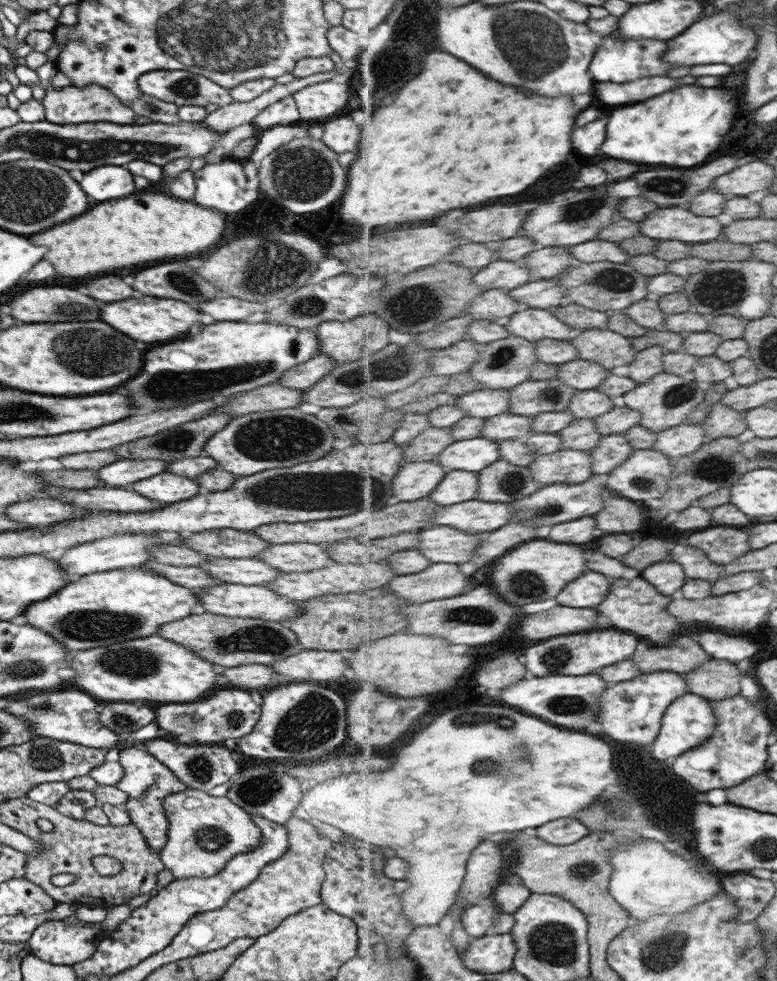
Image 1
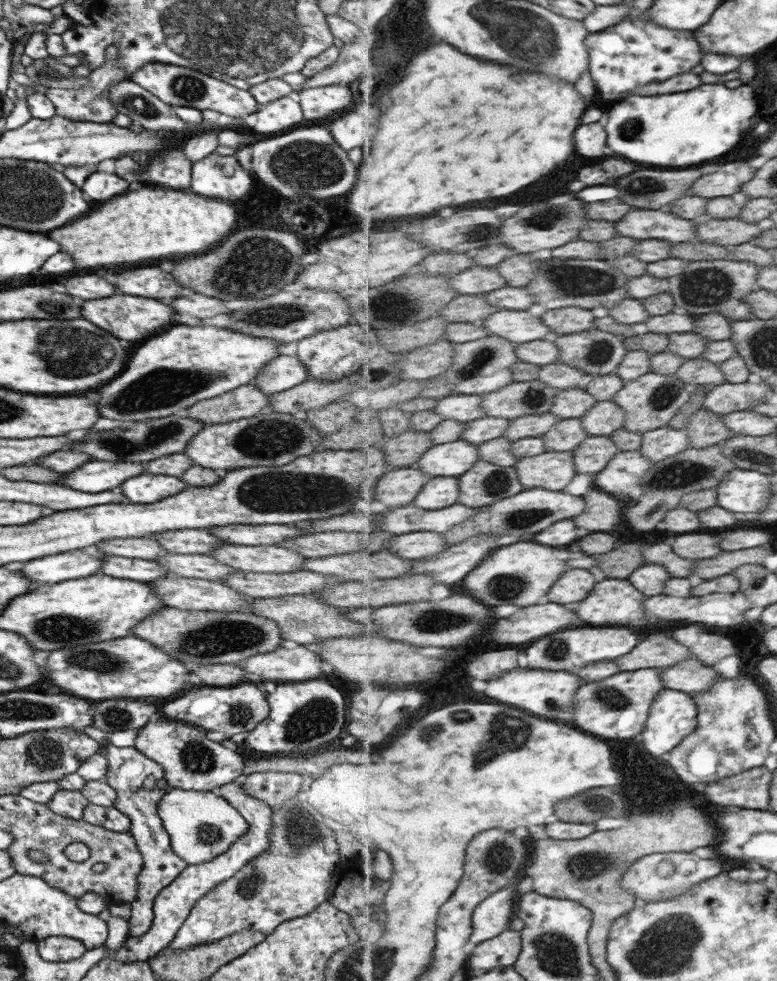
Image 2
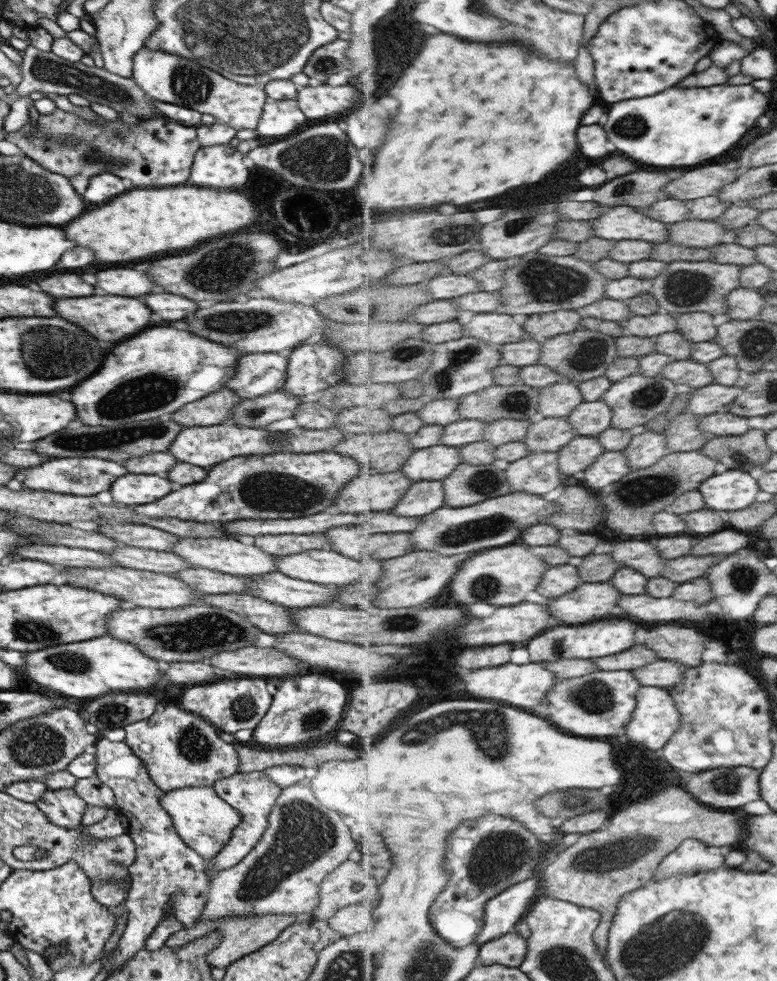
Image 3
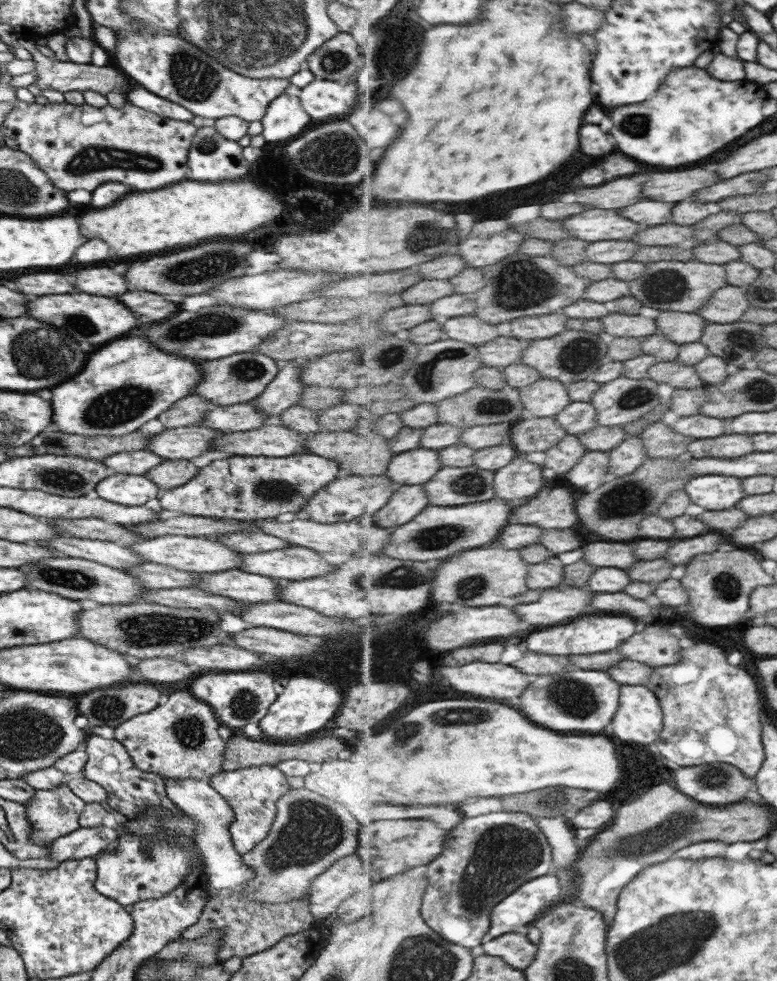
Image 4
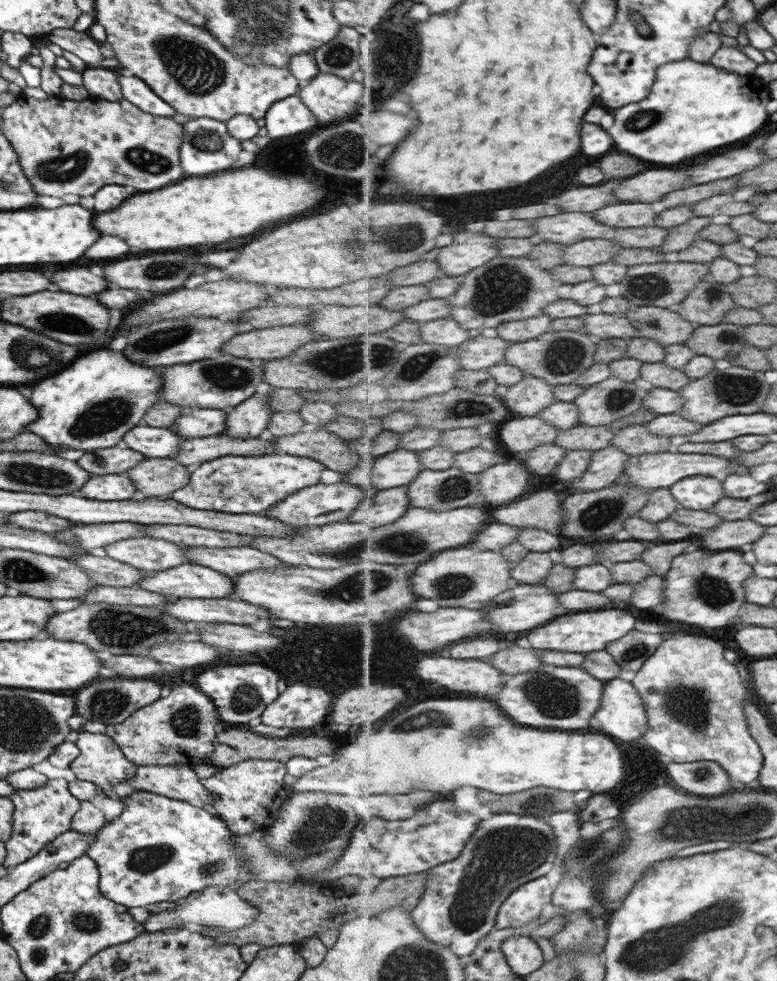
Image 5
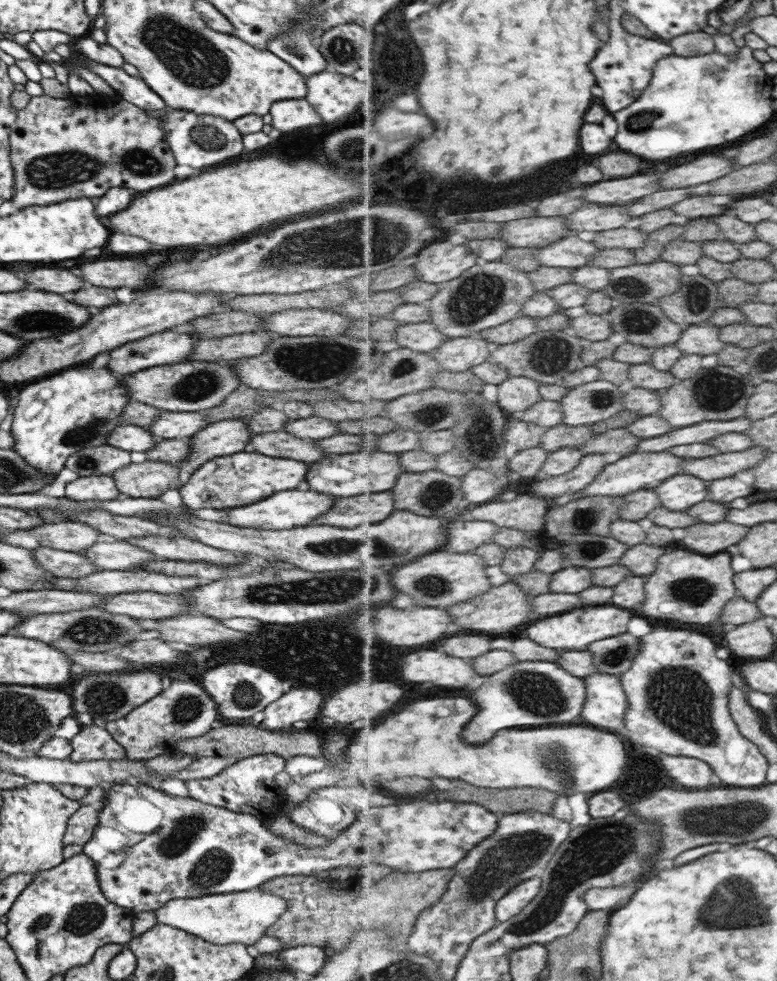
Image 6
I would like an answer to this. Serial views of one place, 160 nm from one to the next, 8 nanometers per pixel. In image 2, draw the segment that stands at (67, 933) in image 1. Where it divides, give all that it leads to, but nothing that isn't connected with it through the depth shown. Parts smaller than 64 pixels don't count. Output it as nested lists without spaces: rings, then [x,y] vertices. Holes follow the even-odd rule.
[[[48,936],[36,943],[38,955],[47,962],[67,962],[79,958],[86,948],[72,938]]]

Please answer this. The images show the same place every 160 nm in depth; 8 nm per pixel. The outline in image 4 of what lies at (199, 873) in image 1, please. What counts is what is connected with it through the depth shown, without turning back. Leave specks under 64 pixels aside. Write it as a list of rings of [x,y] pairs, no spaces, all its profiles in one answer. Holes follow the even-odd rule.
[[[164,780],[164,792],[169,802],[178,809],[187,813],[195,822],[197,829],[193,833],[193,842],[200,848],[202,854],[202,873],[205,876],[208,886],[212,891],[228,889],[240,890],[245,887],[248,880],[256,875],[251,867],[242,861],[240,855],[231,842],[229,824],[233,820],[232,810],[227,802],[215,792],[207,780]]]

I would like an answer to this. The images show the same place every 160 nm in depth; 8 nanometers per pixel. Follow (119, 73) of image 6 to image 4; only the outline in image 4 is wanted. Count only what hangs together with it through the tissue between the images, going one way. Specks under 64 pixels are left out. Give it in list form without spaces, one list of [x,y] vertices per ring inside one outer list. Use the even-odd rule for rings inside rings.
[[[137,84],[125,93],[125,99],[141,110],[146,110],[171,120],[189,121],[193,117],[191,112],[185,110],[182,106],[151,94],[151,92],[147,92],[147,89]]]

